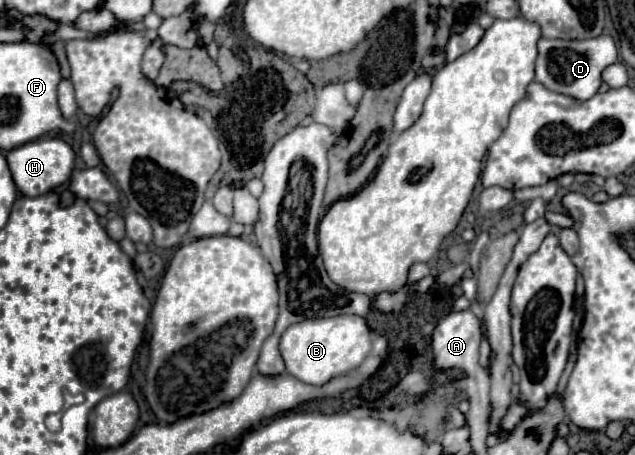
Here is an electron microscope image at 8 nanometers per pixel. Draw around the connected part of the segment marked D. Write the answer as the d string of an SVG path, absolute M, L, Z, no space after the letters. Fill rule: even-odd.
M602 33L590 39L542 39L538 43L538 59L536 59L536 81L542 83L546 89L576 97L586 101L594 97L600 89L602 71L614 63L618 63L618 49L612 35Z

